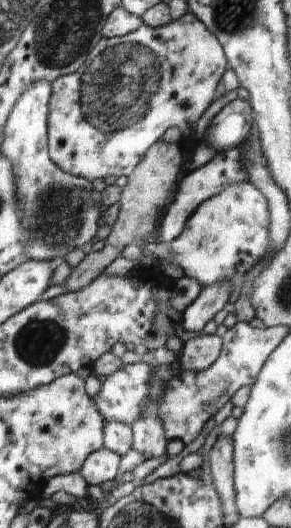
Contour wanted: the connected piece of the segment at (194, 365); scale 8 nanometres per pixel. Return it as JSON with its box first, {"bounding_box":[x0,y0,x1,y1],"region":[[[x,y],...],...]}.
{"bounding_box":[177,335,223,372],"region":[[[218,335],[195,336],[183,343],[177,365],[183,370],[199,372],[209,368],[221,354],[223,338]]]}

